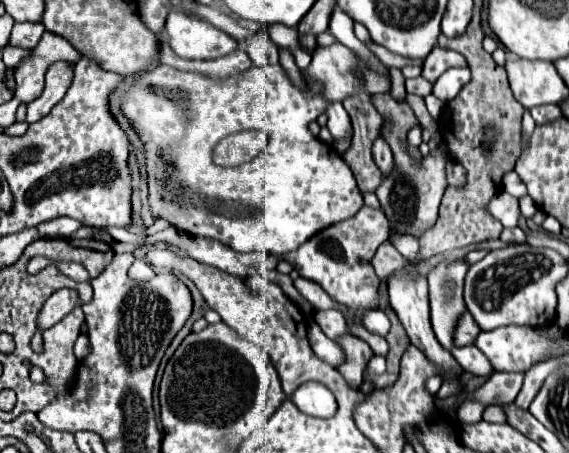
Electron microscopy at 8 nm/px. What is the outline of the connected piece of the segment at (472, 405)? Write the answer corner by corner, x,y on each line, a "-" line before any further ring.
465,400
465,402
459,406
459,420
465,422
465,424
479,422
485,408
487,408
487,404
481,404
481,402
477,402
477,400

